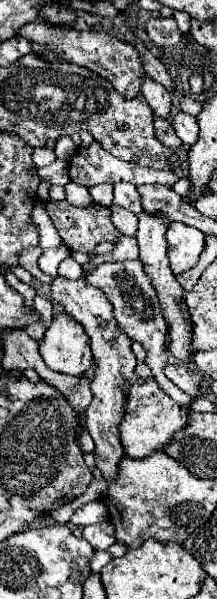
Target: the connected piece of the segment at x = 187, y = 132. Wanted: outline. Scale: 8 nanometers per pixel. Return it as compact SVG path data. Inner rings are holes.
M178 113L172 121L174 129L176 129L176 135L186 143L186 145L194 145L198 141L198 123L196 123L196 117L190 117L186 113Z

